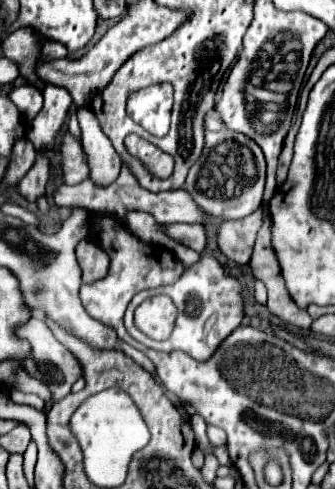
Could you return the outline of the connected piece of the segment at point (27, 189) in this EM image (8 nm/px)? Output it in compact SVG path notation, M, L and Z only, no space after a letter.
M39 154L33 168L27 172L27 176L19 182L19 194L27 198L29 202L37 202L41 196L45 196L47 178L49 178L49 160Z

